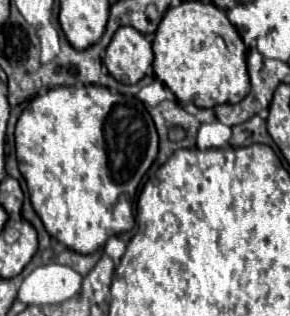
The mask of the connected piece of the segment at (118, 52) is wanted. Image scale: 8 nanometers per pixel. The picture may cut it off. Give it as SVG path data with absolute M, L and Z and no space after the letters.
M120 27L106 47L104 65L116 81L134 85L144 77L152 65L152 59L152 45L146 37L134 27Z

